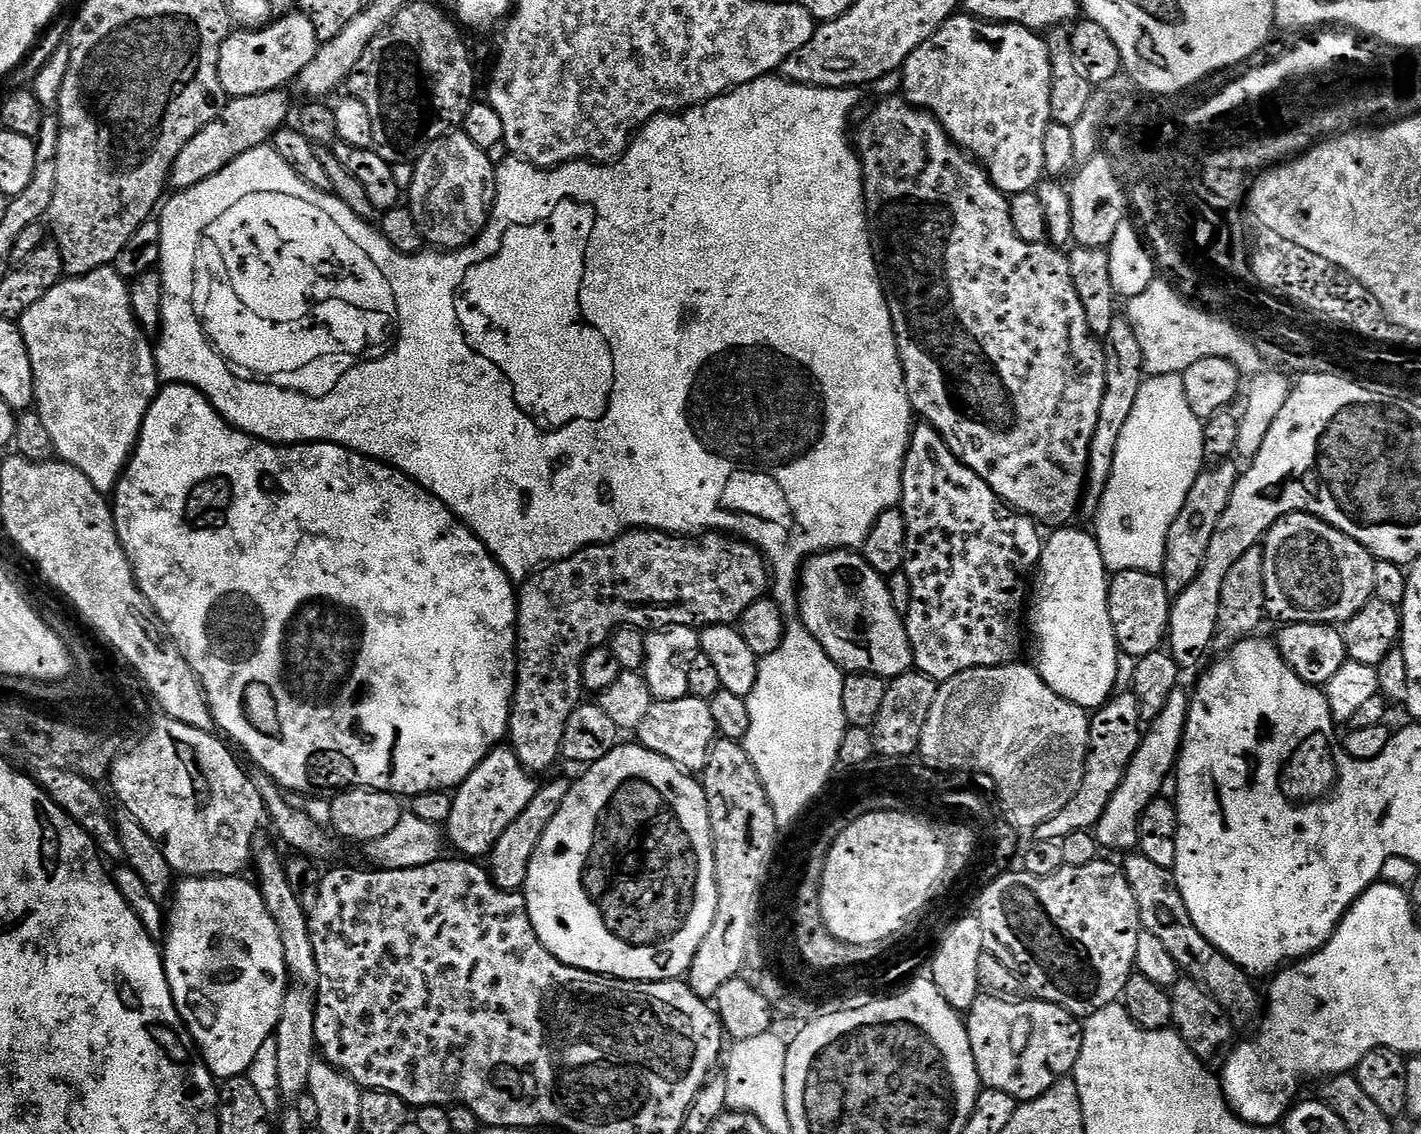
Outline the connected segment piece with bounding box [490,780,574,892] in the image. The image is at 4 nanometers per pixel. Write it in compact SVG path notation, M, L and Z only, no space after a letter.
M568 780L541 783L536 789L534 798L530 800L530 806L526 806L526 810L522 810L522 814L518 814L518 818L514 818L510 826L506 826L502 838L498 838L490 853L490 861L492 860L490 873L497 888L501 888L503 892L520 892L523 889L534 850L540 845L542 834L546 834L558 810L562 810L562 802L566 802L566 794L573 786L573 781Z

